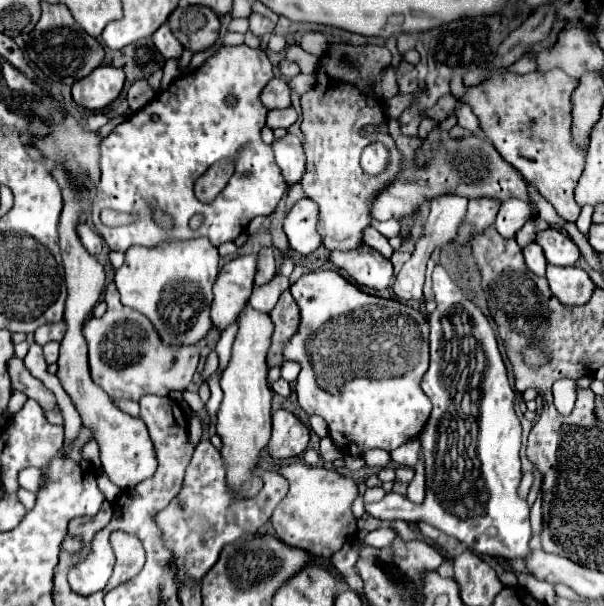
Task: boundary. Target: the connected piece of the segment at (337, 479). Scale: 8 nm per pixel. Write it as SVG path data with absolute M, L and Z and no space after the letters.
M303 462L281 466L279 474L289 480L289 492L271 516L275 534L281 542L309 550L321 558L331 558L343 544L357 538L357 518L353 516L351 506L359 496L359 490L353 478L339 474L335 468L309 466Z

